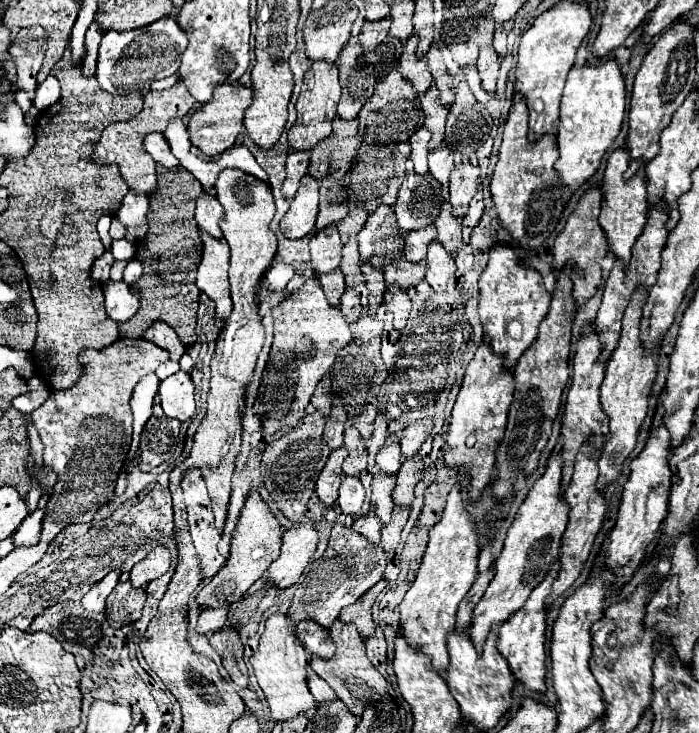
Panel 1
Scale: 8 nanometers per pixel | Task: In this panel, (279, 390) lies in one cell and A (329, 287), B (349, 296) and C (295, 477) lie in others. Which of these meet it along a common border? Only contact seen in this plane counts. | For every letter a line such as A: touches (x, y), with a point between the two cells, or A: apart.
A: touches (324, 293)
B: touches (343, 316)
C: touches (299, 422)

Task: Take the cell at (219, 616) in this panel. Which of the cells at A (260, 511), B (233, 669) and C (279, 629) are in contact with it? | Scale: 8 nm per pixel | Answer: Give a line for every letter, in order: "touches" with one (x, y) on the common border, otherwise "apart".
A: touches (214, 608)
B: touches (218, 630)
C: apart

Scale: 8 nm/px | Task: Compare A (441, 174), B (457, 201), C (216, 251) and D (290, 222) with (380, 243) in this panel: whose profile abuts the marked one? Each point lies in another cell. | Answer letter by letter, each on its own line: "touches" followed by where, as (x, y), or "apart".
A: apart
B: apart
C: apart
D: apart

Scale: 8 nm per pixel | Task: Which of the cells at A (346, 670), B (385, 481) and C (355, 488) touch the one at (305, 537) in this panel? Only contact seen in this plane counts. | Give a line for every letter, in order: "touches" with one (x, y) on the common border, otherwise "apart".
A: apart
B: apart
C: apart

